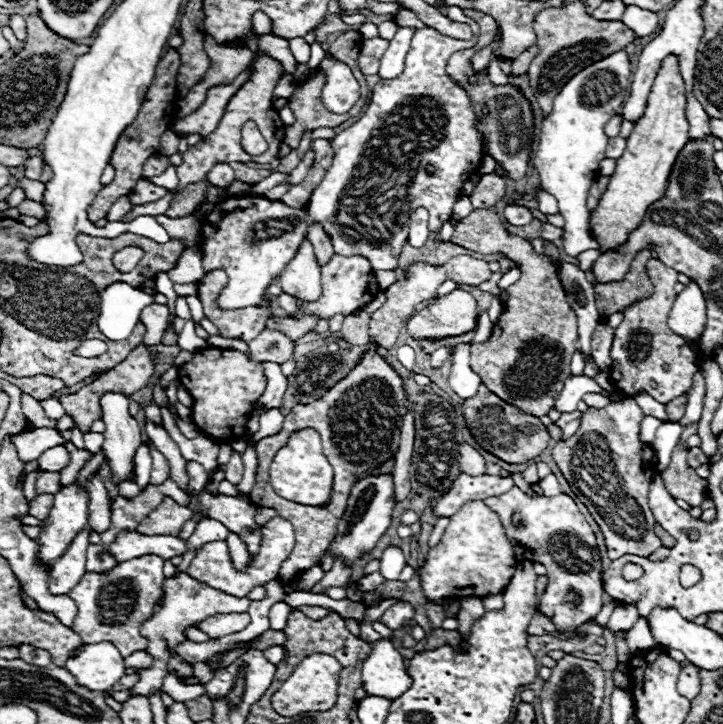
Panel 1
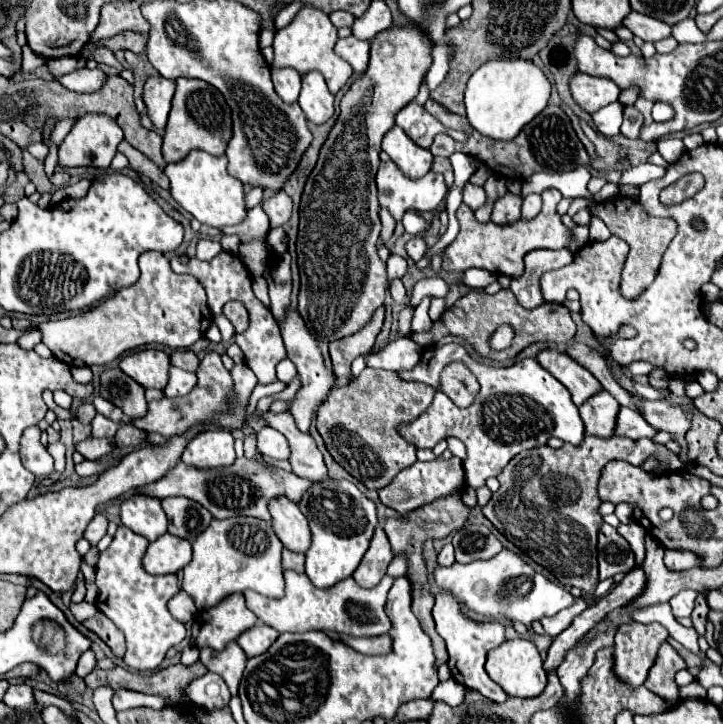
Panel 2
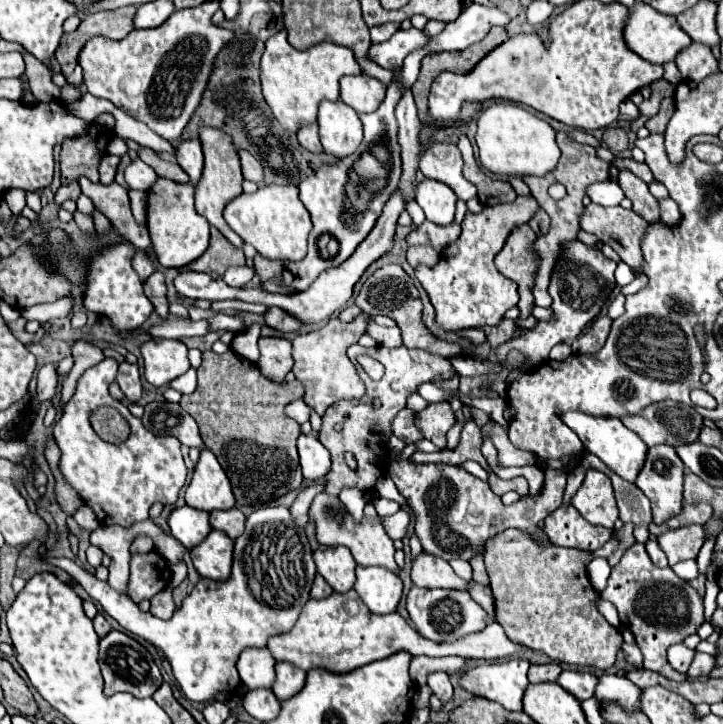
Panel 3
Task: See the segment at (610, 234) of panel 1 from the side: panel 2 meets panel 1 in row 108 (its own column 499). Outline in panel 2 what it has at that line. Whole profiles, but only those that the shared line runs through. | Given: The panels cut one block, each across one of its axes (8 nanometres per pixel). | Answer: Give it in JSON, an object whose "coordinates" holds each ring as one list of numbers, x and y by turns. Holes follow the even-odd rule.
{"coordinates":[[526,638,506,640,502,646,490,650,486,656,486,672,496,684,502,686,508,696,514,698,534,698,546,688,546,670,542,668,542,658,536,646]]}

